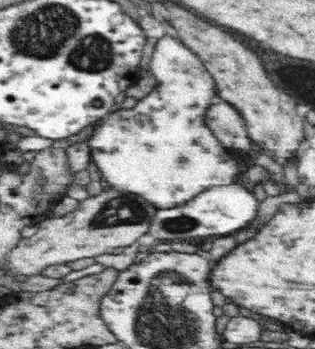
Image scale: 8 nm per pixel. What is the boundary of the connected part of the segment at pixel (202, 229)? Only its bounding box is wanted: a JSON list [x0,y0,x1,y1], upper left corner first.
[150,182,259,240]

